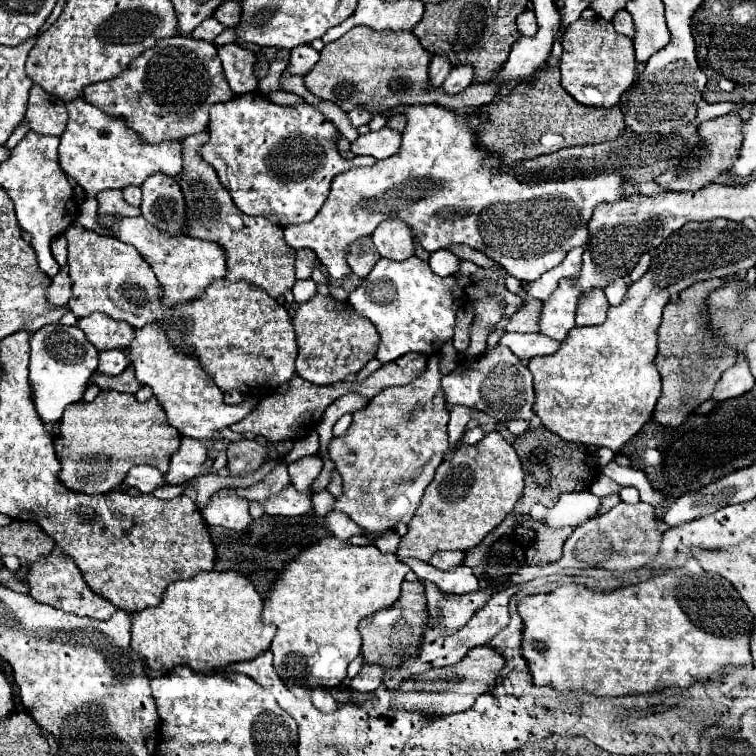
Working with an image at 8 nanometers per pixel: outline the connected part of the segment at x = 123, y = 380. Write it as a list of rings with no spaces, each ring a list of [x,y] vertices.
[[[131,366],[119,376],[105,376],[101,372],[95,372],[91,376],[91,384],[97,384],[101,390],[117,390],[117,392],[131,392],[131,394],[135,394],[141,388],[139,380],[135,380],[135,372]]]

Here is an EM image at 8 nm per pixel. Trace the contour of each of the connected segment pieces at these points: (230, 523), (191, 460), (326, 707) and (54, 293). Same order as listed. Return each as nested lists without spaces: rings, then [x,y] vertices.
[[[225,488],[215,496],[211,496],[211,502],[201,510],[201,514],[209,526],[243,530],[253,521],[249,513],[249,504],[251,502],[237,496],[233,488]]]
[[[185,436],[177,452],[171,456],[169,472],[165,474],[167,484],[183,484],[195,476],[209,474],[209,470],[203,468],[205,460],[207,460],[207,448],[203,446],[203,442]]]
[[[311,688],[311,702],[323,712],[333,712],[337,708],[337,702],[333,704],[331,694],[327,690],[323,690],[323,688]]]
[[[61,270],[53,278],[53,282],[51,282],[49,290],[47,290],[47,300],[51,304],[55,304],[55,306],[67,306],[69,298],[71,298],[71,278],[69,278],[67,270]]]

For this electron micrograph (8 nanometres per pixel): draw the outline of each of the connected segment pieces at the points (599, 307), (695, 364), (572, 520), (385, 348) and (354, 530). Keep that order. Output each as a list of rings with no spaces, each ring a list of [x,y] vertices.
[[[593,288],[579,302],[579,308],[577,308],[577,314],[575,314],[575,322],[577,322],[577,326],[603,324],[605,316],[607,316],[607,310],[609,310],[609,302],[605,298],[603,288]]]
[[[717,278],[715,282],[695,282],[691,288],[681,292],[679,302],[669,302],[663,308],[663,320],[659,326],[659,354],[655,360],[663,380],[663,392],[653,412],[655,420],[659,420],[659,424],[663,426],[679,426],[687,414],[691,414],[701,402],[711,398],[715,382],[727,368],[737,362],[735,348],[727,348],[723,340],[715,340],[715,336],[707,332],[707,308],[703,308],[707,296],[723,288],[723,284],[729,284],[729,280],[731,278]]]
[[[563,492],[551,510],[537,503],[530,515],[551,528],[579,526],[597,514],[599,500],[593,492]]]
[[[411,256],[407,260],[395,262],[381,258],[367,278],[349,292],[351,306],[365,318],[371,318],[379,330],[379,348],[375,358],[383,364],[401,358],[403,354],[439,354],[441,346],[453,338],[457,310],[468,301],[467,292],[455,276],[437,276],[427,262]]]
[[[331,512],[327,514],[327,528],[331,528],[331,534],[341,538],[341,540],[349,540],[351,536],[363,536],[363,528],[359,528],[349,516],[343,516],[341,512]]]

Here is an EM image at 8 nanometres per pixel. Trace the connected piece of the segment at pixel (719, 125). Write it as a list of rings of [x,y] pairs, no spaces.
[[[727,114],[727,116],[719,116],[715,120],[703,122],[699,126],[699,136],[705,140],[705,148],[701,148],[701,154],[695,156],[695,164],[693,160],[687,160],[685,164],[667,170],[665,174],[661,174],[659,178],[655,178],[655,182],[667,190],[699,190],[711,182],[717,182],[719,176],[731,168],[731,164],[735,162],[735,158],[739,156],[739,148],[743,142],[743,134],[741,134],[743,122],[739,116],[735,114]]]

